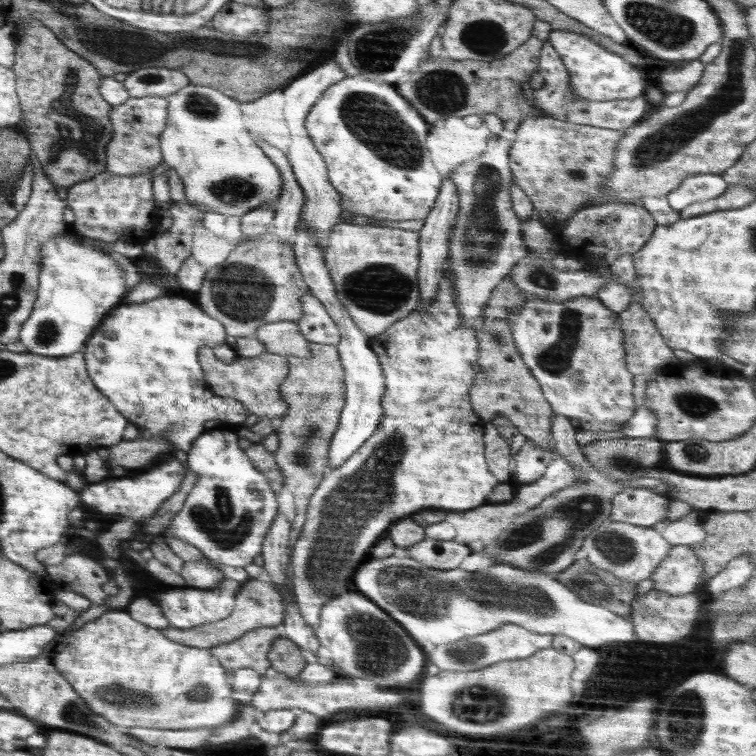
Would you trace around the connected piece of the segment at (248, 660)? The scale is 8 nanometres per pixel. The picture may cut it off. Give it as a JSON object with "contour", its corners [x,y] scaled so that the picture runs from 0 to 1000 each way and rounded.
{"contour":[[[370,829],[339,831],[303,852],[282,856],[276,862],[302,888],[333,884],[332,886],[348,894],[358,882],[353,870],[356,858],[362,845],[370,840]]]}

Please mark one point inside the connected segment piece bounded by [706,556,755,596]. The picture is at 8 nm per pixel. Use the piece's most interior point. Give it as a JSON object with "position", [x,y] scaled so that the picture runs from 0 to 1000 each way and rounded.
{"position":[974,758]}

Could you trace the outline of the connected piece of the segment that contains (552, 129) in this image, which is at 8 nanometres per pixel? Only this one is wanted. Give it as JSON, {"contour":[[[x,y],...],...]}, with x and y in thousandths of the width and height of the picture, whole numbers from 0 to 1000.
{"contour":[[[704,152],[690,157],[688,165],[683,173],[681,188],[676,196],[675,205],[675,225],[677,225],[677,233],[681,237],[683,245],[690,249],[690,253],[696,257],[696,261],[704,267],[708,283],[712,283],[714,292],[721,296],[726,304],[735,307],[735,303],[742,299],[749,290],[754,288],[759,282],[769,279],[770,276],[783,272],[786,269],[795,269],[795,246],[800,243],[803,233],[808,230],[811,222],[810,210],[812,210],[812,194],[815,189],[820,189],[825,173],[831,169],[820,169],[820,172],[807,172],[807,169],[791,169],[787,167],[778,167],[771,164],[762,164],[761,161],[745,160],[728,152]]]}

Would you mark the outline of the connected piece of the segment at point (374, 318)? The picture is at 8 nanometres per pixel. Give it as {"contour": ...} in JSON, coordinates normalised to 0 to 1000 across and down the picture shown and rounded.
{"contour":[[[450,294],[435,313],[429,339],[448,399],[484,444],[504,443],[552,407],[556,396],[553,308]]]}

